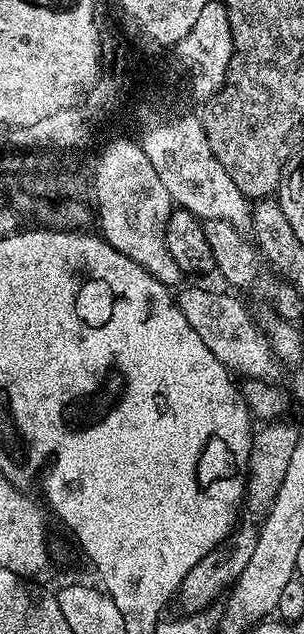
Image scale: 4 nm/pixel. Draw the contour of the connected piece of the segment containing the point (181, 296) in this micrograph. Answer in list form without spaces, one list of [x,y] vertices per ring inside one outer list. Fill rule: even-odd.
[[[182,286],[176,292],[177,308],[187,317],[187,325],[203,337],[203,345],[219,357],[219,361],[234,376],[249,381],[269,381],[279,368],[278,360],[269,347],[262,328],[249,316],[249,311],[233,295],[224,295],[221,291],[208,291],[205,287]]]

